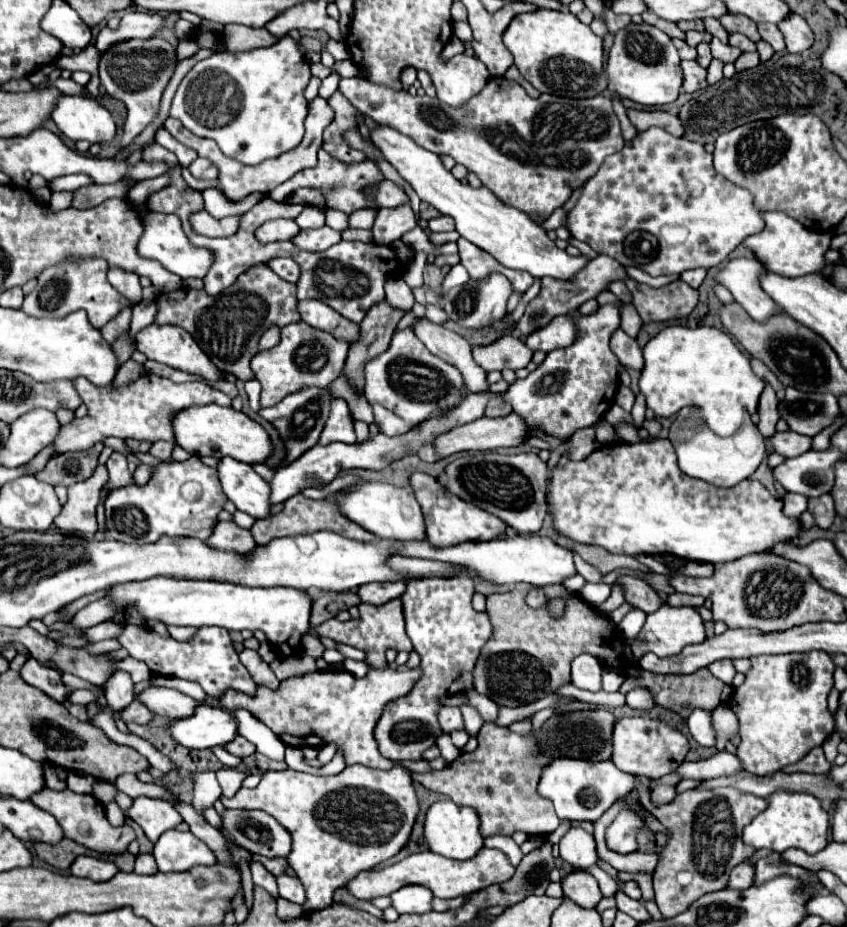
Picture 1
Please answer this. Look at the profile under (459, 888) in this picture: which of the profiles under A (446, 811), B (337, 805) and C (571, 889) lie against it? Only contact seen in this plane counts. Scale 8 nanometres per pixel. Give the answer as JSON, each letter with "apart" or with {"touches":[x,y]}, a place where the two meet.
{"A":{"touches":[455,858]},"B":{"touches":[359,872]},"C":"apart"}

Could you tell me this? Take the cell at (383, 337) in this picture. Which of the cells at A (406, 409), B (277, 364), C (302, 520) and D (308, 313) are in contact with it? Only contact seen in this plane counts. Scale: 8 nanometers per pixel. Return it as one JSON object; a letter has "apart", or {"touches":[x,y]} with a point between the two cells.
{"A":{"touches":[372,358]},"B":{"touches":[345,359]},"C":"apart","D":{"touches":[358,334]}}

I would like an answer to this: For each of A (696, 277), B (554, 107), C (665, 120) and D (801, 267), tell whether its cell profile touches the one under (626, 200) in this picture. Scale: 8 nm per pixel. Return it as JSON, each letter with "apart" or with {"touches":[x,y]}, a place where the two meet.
{"A":{"touches":[694,268]},"B":{"touches":[602,162]},"C":{"touches":[664,129]},"D":{"touches":[759,231]}}

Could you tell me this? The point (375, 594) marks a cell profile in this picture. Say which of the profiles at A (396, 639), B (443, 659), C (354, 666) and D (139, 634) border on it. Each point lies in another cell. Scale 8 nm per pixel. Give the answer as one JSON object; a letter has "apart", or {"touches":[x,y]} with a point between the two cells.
{"A":{"touches":[380,604]},"B":{"touches":[405,589]},"C":"apart","D":"apart"}

